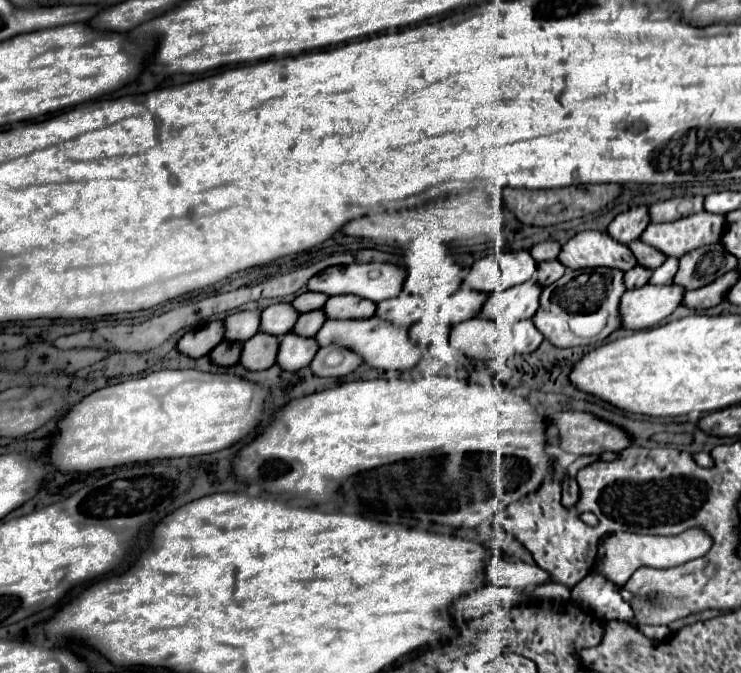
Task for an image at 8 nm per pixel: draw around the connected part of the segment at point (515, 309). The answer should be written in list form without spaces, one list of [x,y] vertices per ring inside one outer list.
[[[535,280],[507,288],[503,292],[495,292],[487,298],[481,314],[499,324],[531,318],[535,308],[539,308],[539,292],[541,288],[535,284]]]

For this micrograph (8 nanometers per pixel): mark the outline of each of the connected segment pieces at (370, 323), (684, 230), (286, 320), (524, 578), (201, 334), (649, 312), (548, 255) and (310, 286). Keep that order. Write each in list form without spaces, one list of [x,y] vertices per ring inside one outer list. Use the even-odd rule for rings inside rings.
[[[375,316],[369,320],[327,320],[323,328],[315,334],[315,340],[321,348],[337,344],[355,354],[359,352],[363,364],[369,364],[379,370],[409,370],[421,360],[421,348],[409,340],[407,330],[391,326],[389,322],[383,322]]]
[[[699,212],[675,222],[649,224],[639,240],[657,248],[665,256],[681,258],[695,248],[719,242],[723,224],[725,216]]]
[[[275,304],[269,306],[261,312],[261,324],[259,324],[259,332],[265,334],[273,334],[277,338],[281,338],[283,334],[287,334],[295,320],[299,318],[299,314],[295,312],[295,308],[291,304]]]
[[[503,556],[491,558],[485,568],[485,578],[495,586],[511,586],[511,588],[531,588],[535,584],[549,582],[549,574],[539,566],[527,566],[521,562],[507,562]]]
[[[213,320],[197,330],[187,332],[177,342],[177,350],[189,358],[201,358],[207,356],[221,340],[223,340],[223,322]]]
[[[677,284],[669,286],[651,286],[629,290],[621,296],[619,314],[621,328],[627,330],[645,330],[657,326],[681,304],[683,288]]]
[[[547,240],[547,242],[541,242],[541,244],[535,244],[533,248],[531,248],[531,256],[533,256],[533,260],[537,262],[537,264],[541,264],[541,262],[547,262],[547,260],[557,260],[557,254],[559,254],[559,242],[555,242],[555,240]]]
[[[349,264],[349,266],[331,266],[323,272],[319,272],[317,276],[313,276],[307,282],[307,290],[311,292],[321,292],[325,296],[339,296],[339,294],[353,294],[371,302],[381,302],[387,298],[395,298],[401,294],[403,290],[403,280],[405,280],[405,272],[399,266],[393,264]]]

